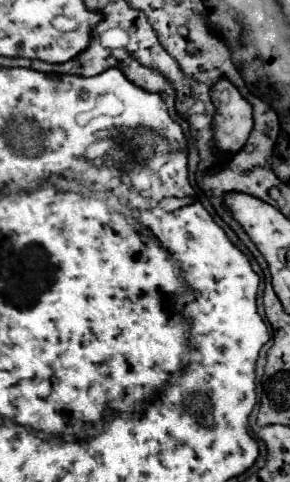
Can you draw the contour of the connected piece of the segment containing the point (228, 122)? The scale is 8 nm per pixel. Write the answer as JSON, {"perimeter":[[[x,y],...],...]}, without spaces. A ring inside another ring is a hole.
{"perimeter":[[[218,81],[212,89],[216,115],[214,115],[214,141],[220,151],[236,153],[244,147],[252,131],[252,107],[238,93],[230,81]],[[228,93],[228,101],[222,101],[218,95]]]}

